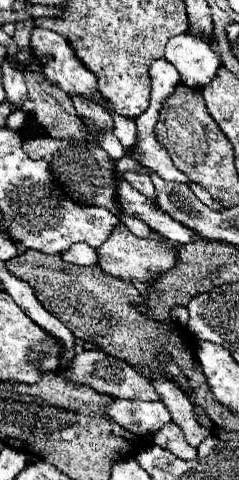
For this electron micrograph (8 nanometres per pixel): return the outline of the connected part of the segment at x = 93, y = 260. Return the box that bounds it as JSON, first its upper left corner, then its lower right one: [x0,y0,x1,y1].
[63,244,97,266]

